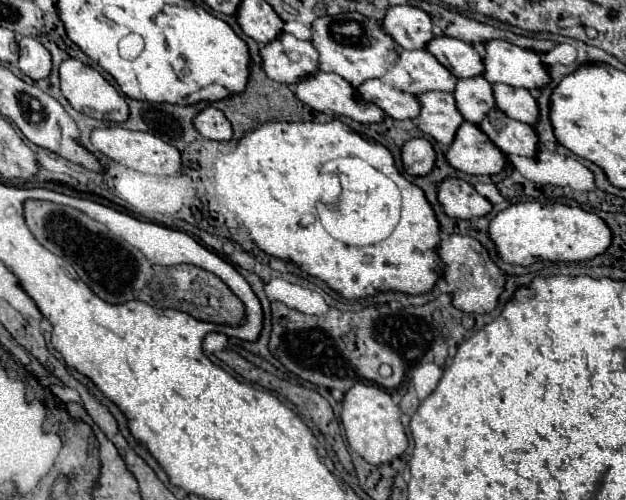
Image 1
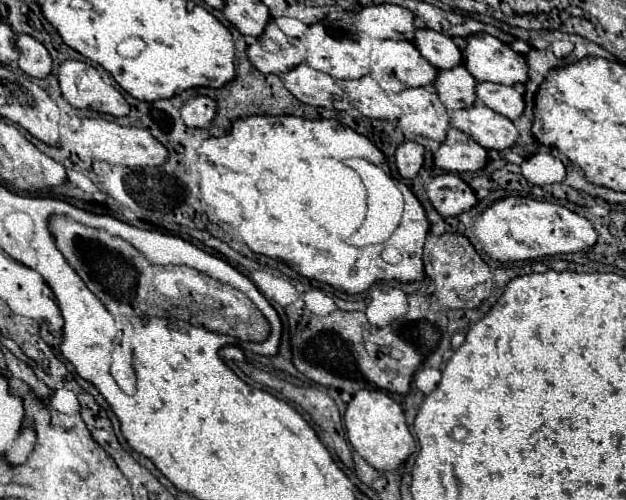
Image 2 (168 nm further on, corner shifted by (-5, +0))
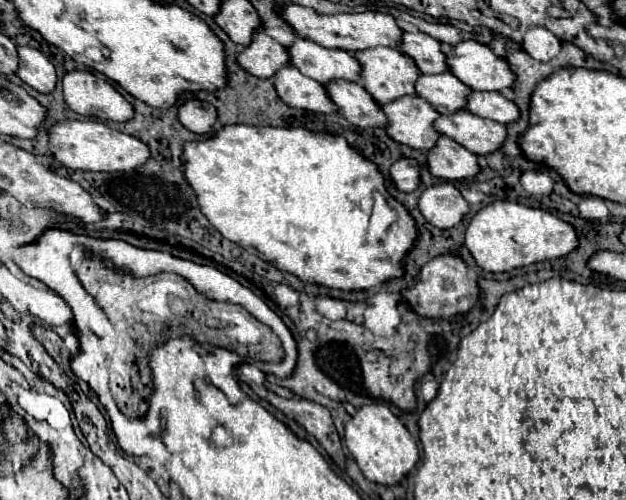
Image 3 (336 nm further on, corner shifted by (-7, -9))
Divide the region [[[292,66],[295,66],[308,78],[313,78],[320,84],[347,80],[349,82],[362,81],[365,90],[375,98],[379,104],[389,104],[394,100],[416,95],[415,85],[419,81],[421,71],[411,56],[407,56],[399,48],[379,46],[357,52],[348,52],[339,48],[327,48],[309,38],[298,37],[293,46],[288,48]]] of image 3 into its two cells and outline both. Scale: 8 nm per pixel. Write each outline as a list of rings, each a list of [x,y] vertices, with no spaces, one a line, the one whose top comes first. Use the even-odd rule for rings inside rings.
[[[298,37],[288,50],[292,66],[320,84],[326,85],[339,80],[357,83],[362,79],[363,68],[354,52],[327,48],[302,37]]]
[[[384,46],[360,50],[354,53],[355,58],[359,59],[359,64],[363,68],[361,72],[362,85],[375,98],[376,102],[389,104],[389,102],[394,102],[394,100],[399,100],[399,98],[416,95],[415,85],[419,81],[421,71],[411,56],[407,56],[399,48]]]

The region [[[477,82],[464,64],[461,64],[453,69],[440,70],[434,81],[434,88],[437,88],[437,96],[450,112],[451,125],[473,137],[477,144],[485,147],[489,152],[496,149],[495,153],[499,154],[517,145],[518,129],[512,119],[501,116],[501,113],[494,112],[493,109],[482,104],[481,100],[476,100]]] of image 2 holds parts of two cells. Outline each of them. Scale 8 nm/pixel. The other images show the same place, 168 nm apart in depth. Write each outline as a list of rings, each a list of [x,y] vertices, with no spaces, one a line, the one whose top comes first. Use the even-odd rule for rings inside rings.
[[[461,64],[453,69],[440,70],[434,88],[437,88],[437,96],[443,105],[449,112],[453,112],[475,105],[477,82],[464,64]]]
[[[476,100],[473,107],[450,112],[451,125],[473,137],[477,144],[489,152],[496,149],[499,154],[505,149],[517,145],[518,129],[512,119],[501,116],[501,113]]]

